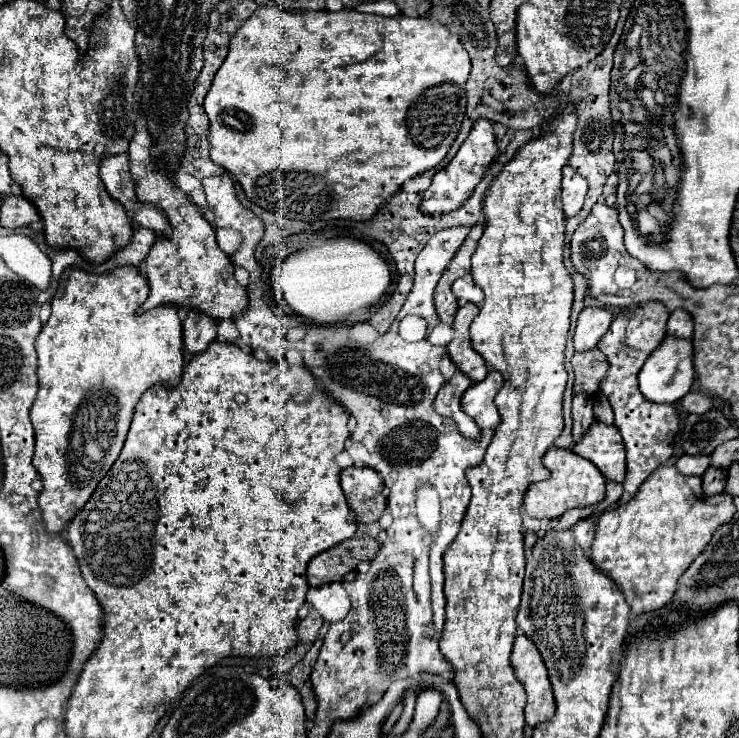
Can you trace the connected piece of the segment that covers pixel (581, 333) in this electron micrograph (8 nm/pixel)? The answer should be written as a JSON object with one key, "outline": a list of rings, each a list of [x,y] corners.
{"outline":[[[603,306],[583,308],[579,314],[579,320],[577,320],[575,336],[573,336],[575,350],[583,352],[583,350],[595,348],[599,338],[607,332],[611,322],[613,322],[613,314],[609,310],[605,310]]]}

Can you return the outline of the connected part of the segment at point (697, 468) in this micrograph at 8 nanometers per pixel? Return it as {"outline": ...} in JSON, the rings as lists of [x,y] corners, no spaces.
{"outline":[[[681,456],[677,460],[677,468],[687,476],[703,476],[703,472],[711,466],[711,456]]]}

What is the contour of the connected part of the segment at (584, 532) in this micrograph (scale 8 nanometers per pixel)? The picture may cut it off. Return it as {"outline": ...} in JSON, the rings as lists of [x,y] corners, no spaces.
{"outline":[[[587,518],[587,520],[579,520],[575,526],[573,526],[573,536],[575,540],[581,544],[581,548],[589,554],[591,552],[591,544],[593,544],[593,536],[595,536],[595,528],[597,528],[597,522]]]}

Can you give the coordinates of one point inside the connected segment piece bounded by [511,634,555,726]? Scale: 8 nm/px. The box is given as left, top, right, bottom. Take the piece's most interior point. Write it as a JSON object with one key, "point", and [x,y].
{"point":[528,665]}

